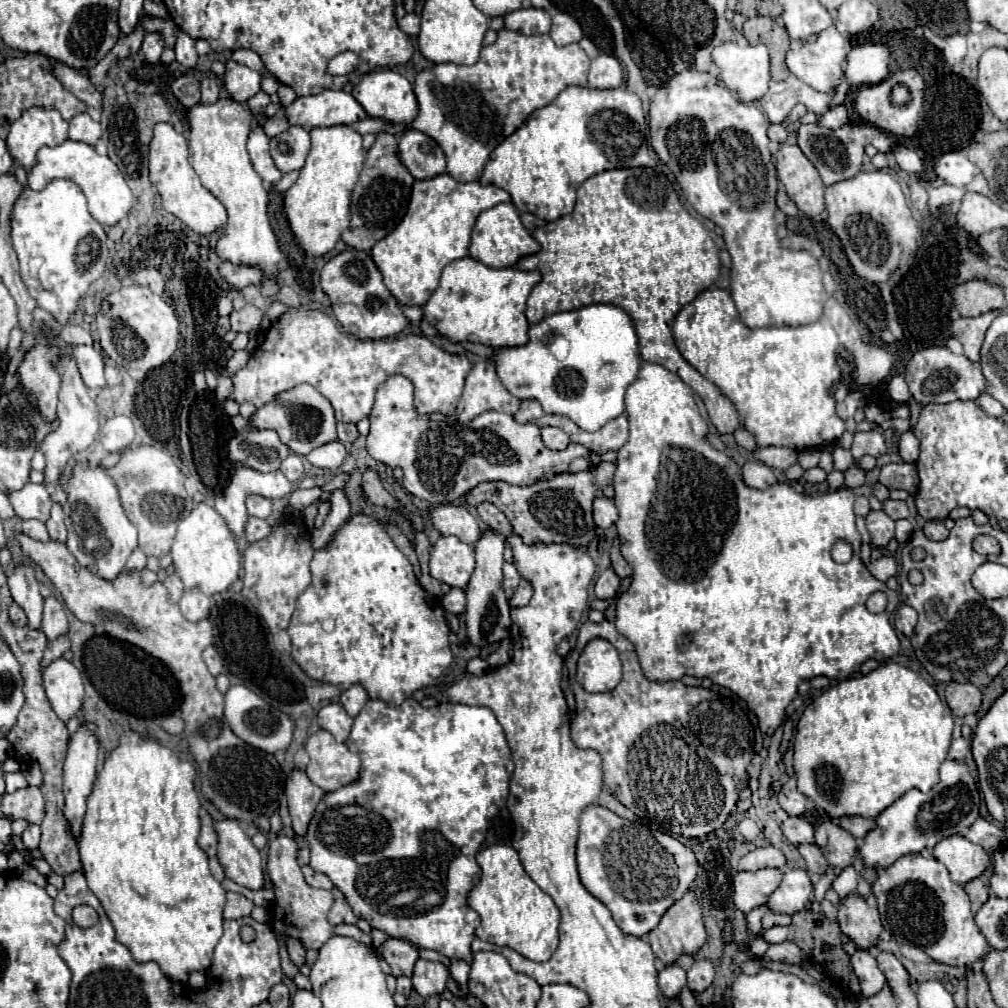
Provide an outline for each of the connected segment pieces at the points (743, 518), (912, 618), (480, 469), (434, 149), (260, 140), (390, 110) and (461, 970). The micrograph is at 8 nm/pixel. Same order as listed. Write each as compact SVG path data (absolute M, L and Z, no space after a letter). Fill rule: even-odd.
M643 361L639 367L639 375L635 383L629 385L627 395L625 395L625 405L627 405L627 417L629 417L629 441L617 451L617 471L615 471L615 505L619 509L619 519L617 519L617 531L621 539L621 553L625 561L633 567L633 581L629 589L619 597L617 601L617 617L615 617L615 627L621 635L629 635L633 641L639 663L643 667L643 673L651 681L677 681L683 675L693 675L693 677L709 677L713 683L731 689L735 695L747 701L749 709L757 715L759 719L759 729L767 735L773 735L773 731L781 725L785 717L787 705L798 695L799 683L805 679L813 679L817 675L829 677L833 681L843 681L851 675L859 673L859 667L867 659L875 661L887 661L899 651L899 639L895 629L891 627L889 619L891 613L899 605L899 593L891 591L885 583L877 581L867 567L859 559L859 547L861 547L861 537L855 529L855 513L853 513L853 501L855 493L847 487L841 487L837 491L825 493L825 495L799 495L789 483L775 483L763 491L751 489L743 483L741 473L737 473L737 463L727 457L725 453L713 449L707 441L705 435L708 433L708 422L699 415L697 403L695 403L695 393L691 387L687 387L679 375L667 371L661 365L647 363ZM845 539L853 547L853 557L849 563L835 563L831 557L831 549L835 541ZM883 591L889 599L889 605L885 613L869 613L865 607L865 601L871 593Z
M899 605L899 609L895 611L895 621L893 621L895 629L909 637L915 629L915 623L917 623L917 611L909 605Z
M393 375L377 389L375 405L369 415L371 421L371 431L367 435L367 451L369 455L385 463L389 467L401 467L403 469L403 487L413 493L415 497L421 497L429 501L431 505L443 505L443 503L453 503L455 499L463 497L467 491L477 487L479 483L485 481L507 481L509 485L531 485L537 483L543 477L557 475L569 469L569 463L577 457L589 459L591 451L583 445L569 443L567 449L563 451L551 451L549 447L543 445L539 427L533 423L517 423L511 415L507 413L497 413L497 411L485 411L483 415L475 417L469 423L459 423L459 421L441 421L433 423L429 417L417 415L413 409L413 385L407 377L403 375Z
M407 129L399 139L399 159L415 179L431 179L445 173L445 155L437 143L421 131Z
M261 127L253 129L249 133L249 139L247 139L247 151L249 151L249 157L251 157L251 163L257 171L257 175L267 183L267 185L275 185L283 173L275 167L271 155L269 155L269 137L263 133Z
M391 69L363 75L351 95L363 103L363 109L373 119L397 121L405 127L417 115L417 99L411 83Z
M452 959L452 968L450 968L450 973L459 985L465 985L467 983L469 972L470 966L465 963L465 961Z

